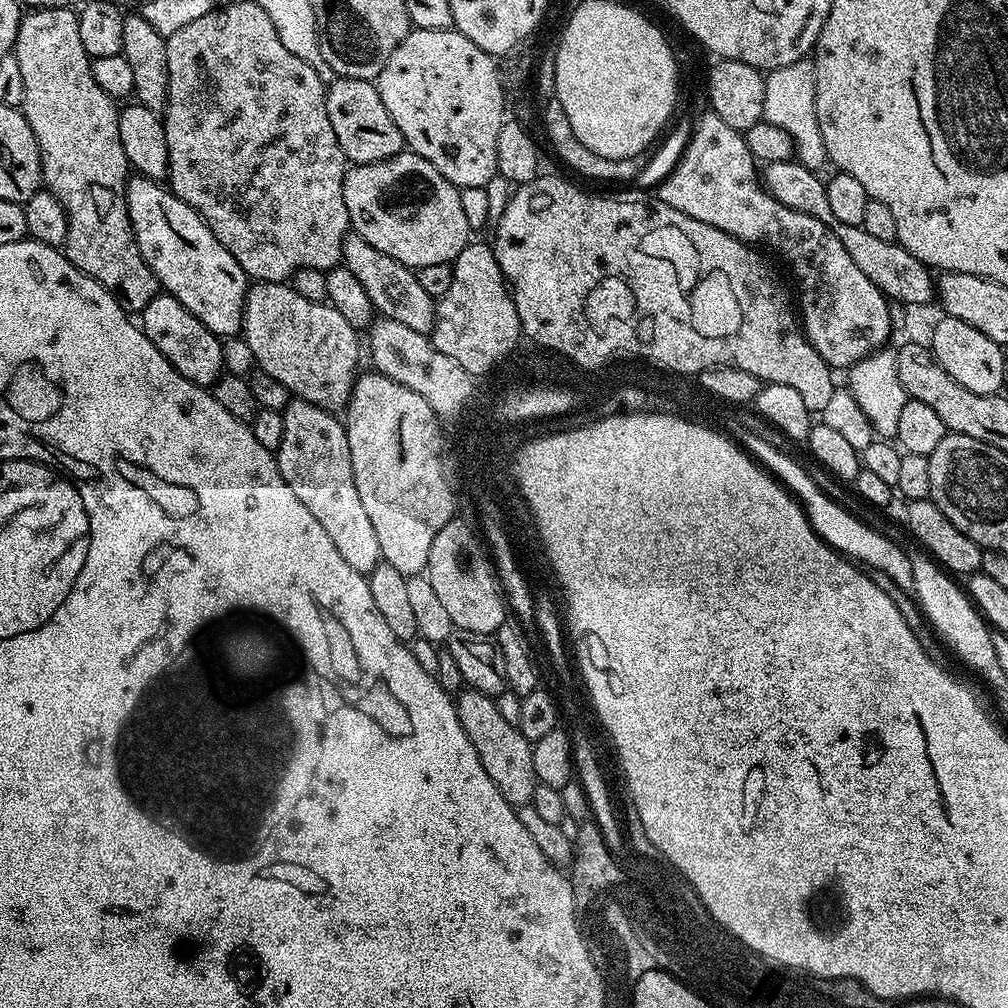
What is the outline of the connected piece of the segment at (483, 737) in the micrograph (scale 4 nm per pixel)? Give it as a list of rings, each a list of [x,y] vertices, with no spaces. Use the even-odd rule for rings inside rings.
[[[465,687],[455,697],[454,703],[458,722],[462,722],[462,730],[466,730],[466,738],[470,738],[474,754],[478,754],[478,762],[482,762],[482,770],[486,770],[486,774],[490,774],[490,782],[498,786],[498,794],[513,806],[531,805],[538,783],[534,774],[533,741],[527,740],[515,724],[502,718],[495,699],[485,692]]]

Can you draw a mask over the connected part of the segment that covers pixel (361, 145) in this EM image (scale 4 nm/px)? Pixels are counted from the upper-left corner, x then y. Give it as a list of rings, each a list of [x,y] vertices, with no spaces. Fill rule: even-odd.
[[[342,76],[327,85],[326,114],[330,114],[334,138],[338,138],[338,146],[342,146],[342,154],[349,165],[382,162],[405,151],[402,130],[394,126],[390,110],[382,106],[382,98],[373,81]]]

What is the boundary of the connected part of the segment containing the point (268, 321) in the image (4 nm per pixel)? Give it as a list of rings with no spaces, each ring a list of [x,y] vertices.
[[[257,281],[249,287],[245,296],[242,337],[252,349],[259,371],[270,374],[270,378],[278,378],[278,382],[282,382],[293,397],[329,410],[340,410],[347,405],[361,367],[360,336],[329,303],[312,302],[287,283]]]

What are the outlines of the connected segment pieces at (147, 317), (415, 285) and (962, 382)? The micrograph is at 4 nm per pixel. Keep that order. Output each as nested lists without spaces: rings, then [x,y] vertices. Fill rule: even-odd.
[[[158,294],[138,313],[138,324],[144,329],[146,338],[150,338],[150,342],[154,342],[156,349],[166,358],[166,362],[170,362],[170,366],[174,366],[174,370],[178,370],[182,378],[194,382],[198,387],[211,389],[217,378],[225,371],[221,337],[206,330],[206,326],[202,326],[202,322],[198,322],[198,318],[194,318],[194,314],[190,314],[190,310],[186,310],[186,306],[182,306],[182,302],[178,302],[176,296]]]
[[[349,231],[342,242],[340,255],[343,267],[358,278],[358,283],[366,290],[375,311],[381,317],[402,323],[410,330],[418,330],[418,334],[428,336],[436,321],[436,300],[418,282],[416,272],[402,262],[390,258],[390,254],[382,254],[382,250],[374,250],[366,238],[357,232]]]
[[[941,315],[941,320],[932,328],[932,357],[939,362],[942,370],[958,382],[958,386],[966,386],[966,390],[974,390],[974,394],[997,395],[1004,384],[1004,352],[998,342],[986,338],[982,330],[974,330],[974,326],[966,326],[962,318]]]

